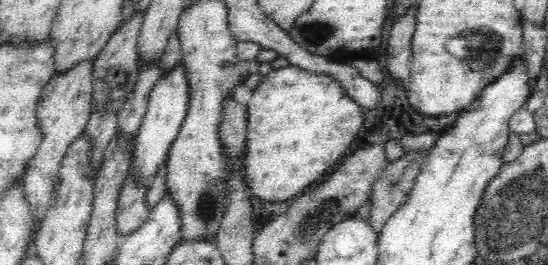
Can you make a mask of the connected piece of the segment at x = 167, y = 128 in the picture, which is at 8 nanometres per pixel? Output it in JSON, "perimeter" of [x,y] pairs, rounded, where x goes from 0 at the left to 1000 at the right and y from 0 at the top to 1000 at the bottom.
{"perimeter":[[[325,245],[316,268],[292,294],[272,347],[255,487],[239,536],[237,600],[230,668],[255,706],[255,721],[270,717],[270,687],[288,657],[296,611],[301,608],[310,543],[327,502],[339,408],[343,408],[343,328],[336,309],[332,253]]]}

